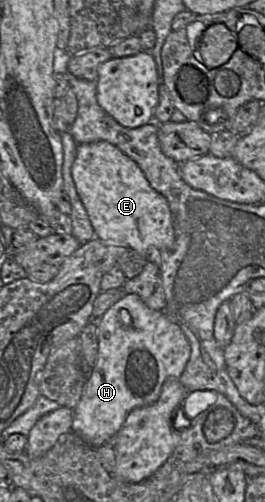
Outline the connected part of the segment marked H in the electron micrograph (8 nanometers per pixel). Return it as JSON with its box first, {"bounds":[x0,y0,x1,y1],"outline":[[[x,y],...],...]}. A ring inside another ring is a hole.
{"bounds":[72,294,191,448],"outline":[[[123,294],[122,297],[115,302],[98,320],[98,322],[93,322],[97,325],[97,338],[98,338],[98,353],[95,365],[90,370],[86,382],[84,384],[81,399],[79,400],[77,406],[73,410],[73,423],[72,431],[79,435],[87,444],[94,448],[98,448],[111,438],[113,435],[117,434],[121,429],[123,423],[126,420],[127,415],[136,408],[144,407],[156,402],[160,396],[163,383],[168,378],[179,379],[182,372],[184,371],[186,364],[190,358],[191,347],[185,334],[173,320],[171,320],[164,311],[156,311],[149,308],[142,299],[137,294]],[[121,309],[126,309],[132,316],[132,325],[125,327],[121,324],[119,319],[119,311]]]}

